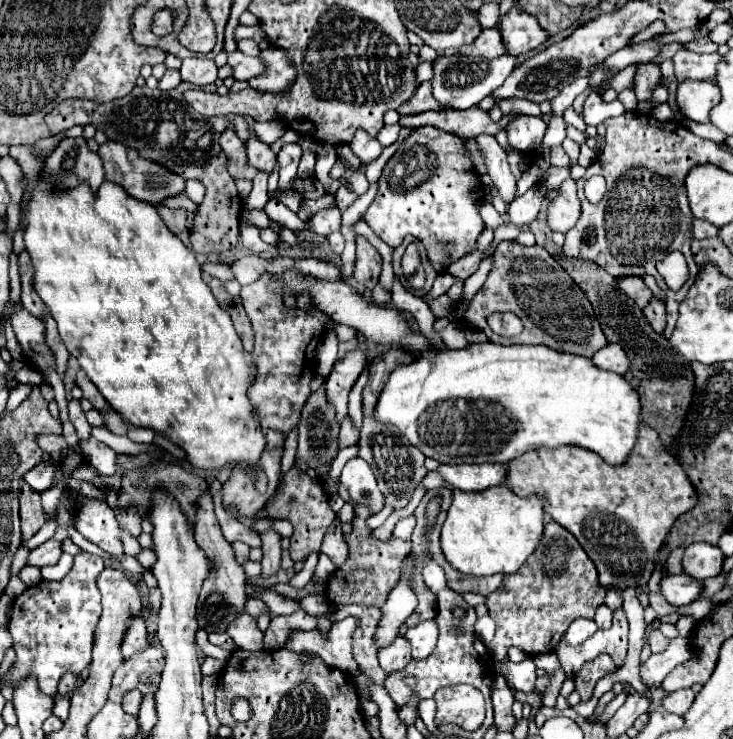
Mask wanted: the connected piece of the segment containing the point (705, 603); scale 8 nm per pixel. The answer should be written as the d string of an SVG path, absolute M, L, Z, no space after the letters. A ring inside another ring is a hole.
M699 599L693 605L685 607L685 611L681 611L681 615L691 615L691 617L695 617L699 621L701 617L705 617L705 613L709 613L711 607L713 607L711 599Z

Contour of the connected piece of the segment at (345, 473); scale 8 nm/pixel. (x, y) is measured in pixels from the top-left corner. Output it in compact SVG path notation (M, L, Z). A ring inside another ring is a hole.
M353 457L347 461L347 465L341 471L341 485L349 491L351 499L359 505L369 507L373 515L377 515L383 509L385 497L377 487L377 479L373 475L373 469L369 463L361 457Z

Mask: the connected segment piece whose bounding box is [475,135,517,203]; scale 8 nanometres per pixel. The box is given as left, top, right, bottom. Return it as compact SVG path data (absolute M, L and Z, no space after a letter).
M477 135L475 137L477 149L483 157L483 163L487 167L487 175L493 179L495 187L499 189L505 203L511 203L515 197L515 177L509 171L507 153L499 147L497 139L493 135Z

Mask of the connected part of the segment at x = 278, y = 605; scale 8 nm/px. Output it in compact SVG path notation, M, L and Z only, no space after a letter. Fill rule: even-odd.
M255 589L253 597L263 599L263 601L267 603L267 607L271 609L273 615L291 615L291 613L295 613L297 609L301 609L301 603L299 603L297 599L281 597L281 595L277 595L277 593L269 591L269 589L263 589L261 593L259 593L259 589Z

